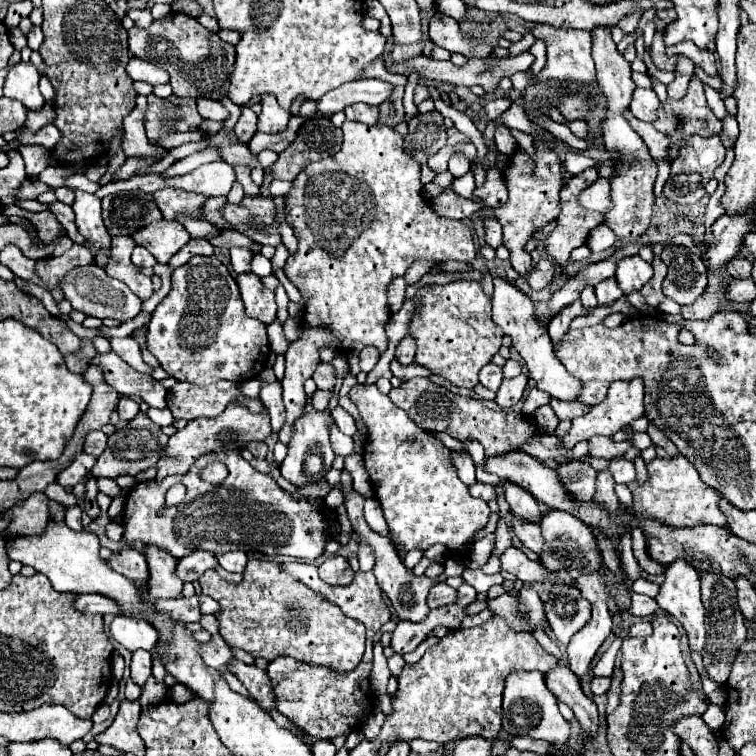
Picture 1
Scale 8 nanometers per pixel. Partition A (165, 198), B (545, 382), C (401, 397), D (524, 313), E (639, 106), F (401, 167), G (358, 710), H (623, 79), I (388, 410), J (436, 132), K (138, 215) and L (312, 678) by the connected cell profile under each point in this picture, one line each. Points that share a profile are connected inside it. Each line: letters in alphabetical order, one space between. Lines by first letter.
A
B D
C
E
F
G L
H
I
J
K

